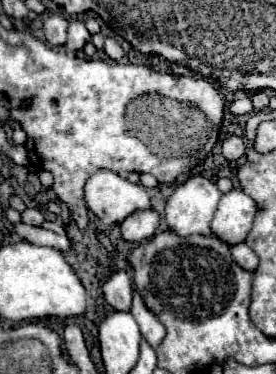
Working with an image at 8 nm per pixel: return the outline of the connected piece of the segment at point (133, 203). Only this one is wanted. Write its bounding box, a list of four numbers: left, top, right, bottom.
[86,169,150,223]

